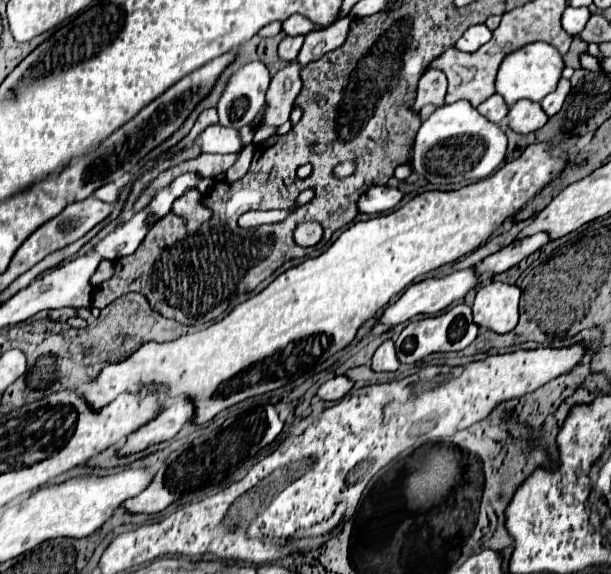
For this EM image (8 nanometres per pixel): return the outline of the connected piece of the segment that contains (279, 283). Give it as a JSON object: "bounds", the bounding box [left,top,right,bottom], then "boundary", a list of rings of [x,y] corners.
{"bounds":[82,144,568,424],"boundary":[[[532,144],[518,160],[508,162],[490,178],[454,192],[424,192],[412,198],[400,210],[366,222],[354,222],[326,252],[286,270],[260,294],[238,304],[226,318],[210,324],[200,332],[180,336],[174,342],[146,342],[124,362],[108,364],[94,378],[94,386],[82,396],[92,410],[102,410],[118,394],[122,394],[126,386],[154,386],[156,390],[166,388],[172,398],[186,396],[192,400],[192,422],[204,424],[218,412],[246,398],[282,388],[290,384],[292,378],[304,376],[308,370],[346,348],[354,340],[356,330],[366,320],[374,318],[376,312],[390,302],[390,298],[408,288],[418,276],[456,262],[464,254],[476,250],[492,234],[492,230],[496,230],[508,216],[514,216],[528,200],[534,198],[536,192],[552,180],[552,172],[558,172],[566,166],[566,160],[568,152],[552,158],[552,148],[548,144]]]}

